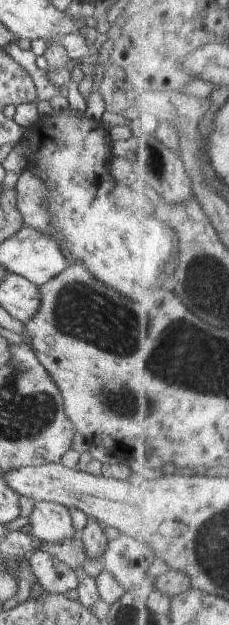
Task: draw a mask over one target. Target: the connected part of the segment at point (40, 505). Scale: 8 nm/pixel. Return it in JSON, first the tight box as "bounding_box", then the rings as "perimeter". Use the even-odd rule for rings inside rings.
{"bounding_box":[25,502,79,543],"perimeter":[[[36,502],[28,518],[29,524],[25,531],[33,541],[52,543],[79,535],[73,529],[67,507],[57,503]]]}

